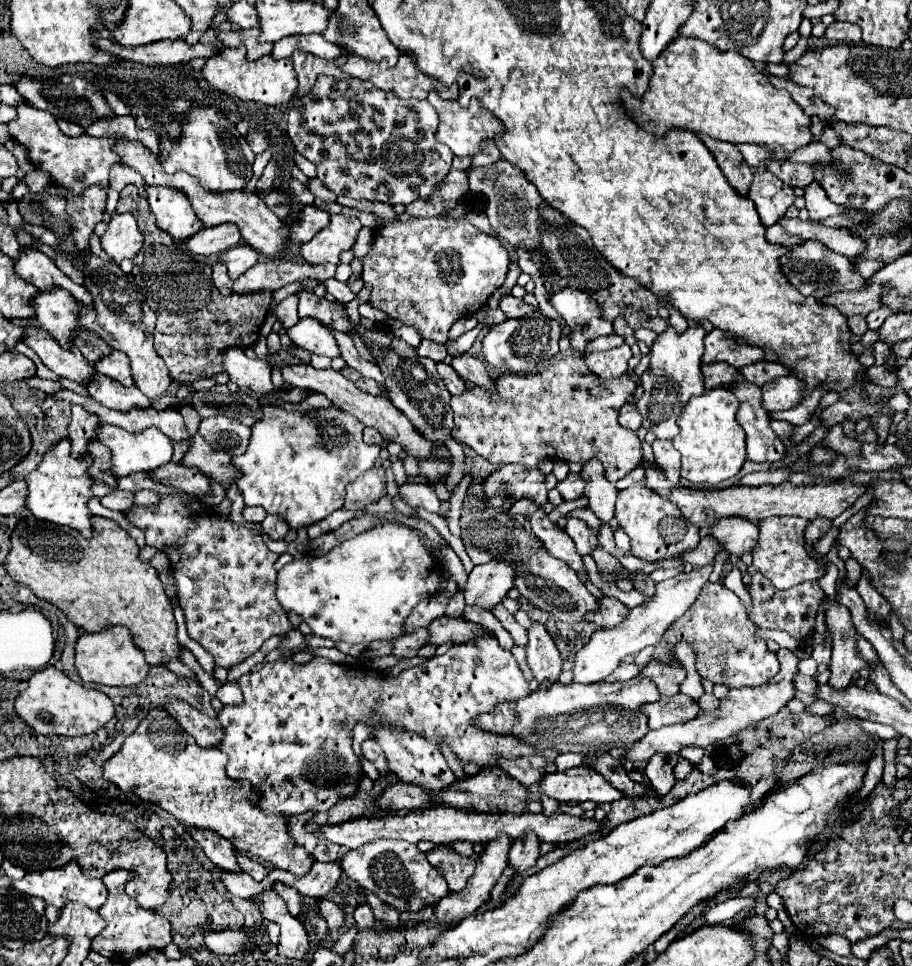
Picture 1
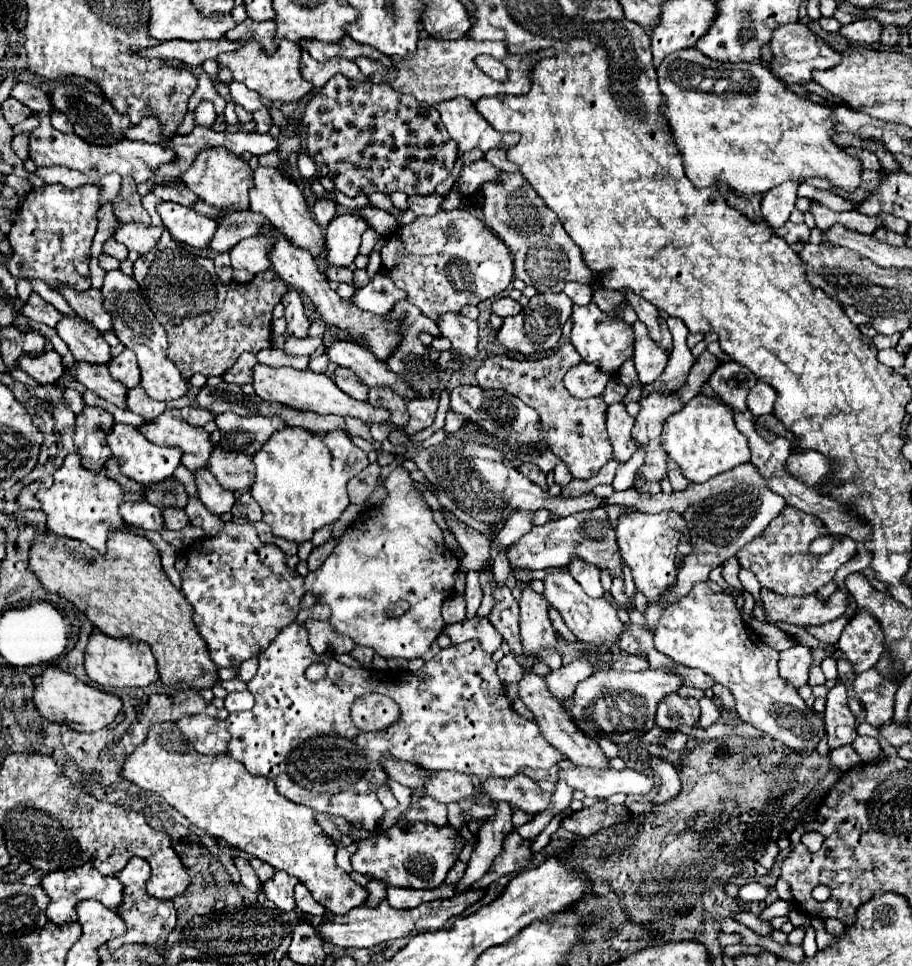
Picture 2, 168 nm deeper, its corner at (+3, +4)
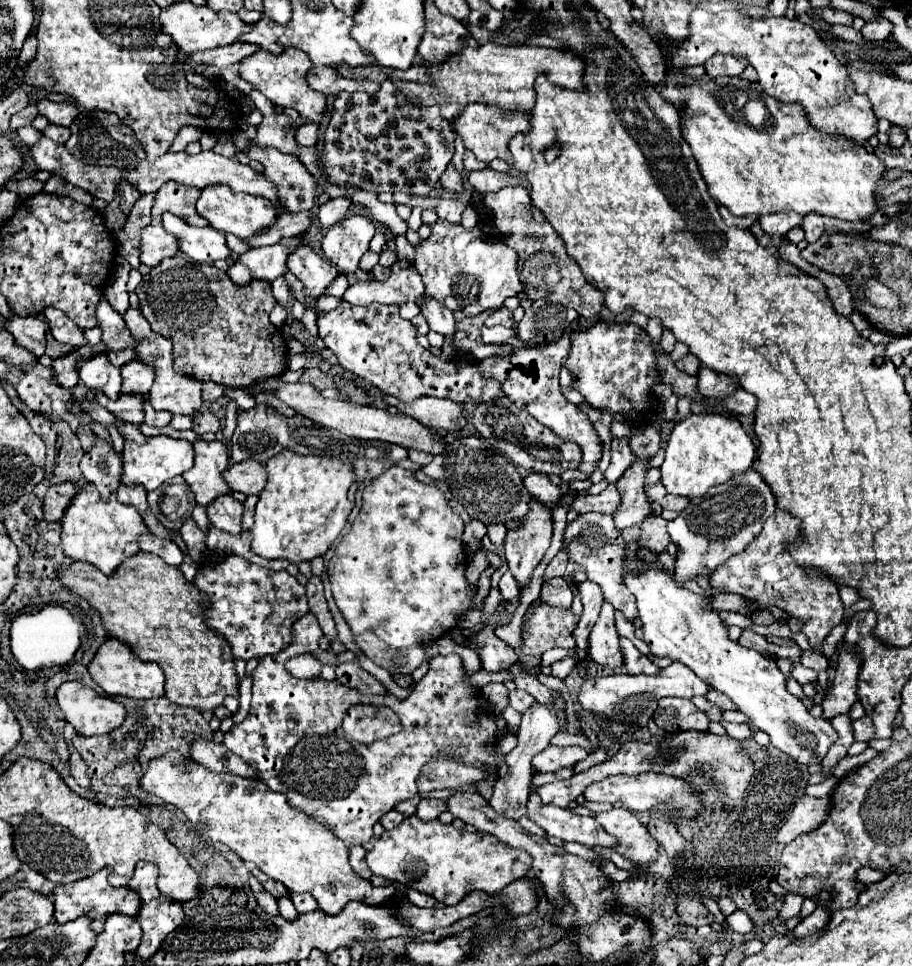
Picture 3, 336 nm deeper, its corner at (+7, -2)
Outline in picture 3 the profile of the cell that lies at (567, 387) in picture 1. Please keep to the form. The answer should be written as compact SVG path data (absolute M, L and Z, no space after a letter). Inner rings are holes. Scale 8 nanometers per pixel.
M566 330L558 340L552 342L552 346L536 346L536 348L518 348L510 356L488 356L480 360L478 370L484 378L494 378L500 382L502 392L522 410L530 412L532 418L536 418L540 424L550 428L562 442L576 442L582 452L582 460L578 464L578 472L592 474L604 454L604 442L594 430L588 416L572 402L564 398L558 386L558 374L560 368L566 364L570 354L570 330Z

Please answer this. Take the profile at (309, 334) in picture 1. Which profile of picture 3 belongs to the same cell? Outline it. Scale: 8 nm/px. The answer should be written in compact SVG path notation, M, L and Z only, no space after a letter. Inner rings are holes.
M382 394L382 400L390 406L396 406L402 414L412 416L414 420L418 420L424 426L460 430L466 424L466 414L464 414L462 406L456 402L422 396L422 398L416 398L416 400L404 404L402 400L396 400L394 396L388 396L388 394Z

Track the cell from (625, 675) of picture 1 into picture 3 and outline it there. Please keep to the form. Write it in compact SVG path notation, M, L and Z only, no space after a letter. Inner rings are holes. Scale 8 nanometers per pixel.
M620 638L622 654L624 654L624 666L630 674L656 674L660 668L652 664L628 638Z

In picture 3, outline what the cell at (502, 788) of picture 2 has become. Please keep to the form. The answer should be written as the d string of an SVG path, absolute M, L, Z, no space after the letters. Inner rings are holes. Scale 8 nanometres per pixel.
M536 792L528 800L528 818L544 828L548 834L560 840L574 840L584 846L614 846L614 840L604 832L604 828L590 816L576 816L570 810L558 806L546 806L540 802Z

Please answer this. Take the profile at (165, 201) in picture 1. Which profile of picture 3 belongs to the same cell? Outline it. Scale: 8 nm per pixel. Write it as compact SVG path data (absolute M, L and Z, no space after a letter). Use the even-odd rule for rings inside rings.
M170 212L162 214L162 226L176 236L180 250L186 256L190 256L194 262L212 264L216 260L226 260L230 256L224 234L212 230L212 226L206 228L190 226L186 220Z

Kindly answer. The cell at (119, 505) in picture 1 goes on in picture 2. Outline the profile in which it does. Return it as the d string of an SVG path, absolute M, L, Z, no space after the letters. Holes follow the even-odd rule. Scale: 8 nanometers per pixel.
M140 500L140 502L124 502L120 506L120 514L124 516L124 520L128 524L134 524L134 526L144 528L144 530L162 532L166 528L162 512L156 506L148 504L146 500Z

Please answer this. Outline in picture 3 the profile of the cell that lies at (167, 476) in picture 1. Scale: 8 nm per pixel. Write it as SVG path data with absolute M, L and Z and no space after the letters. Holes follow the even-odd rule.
M224 494L220 498L216 498L216 502L210 502L206 506L206 514L212 522L212 526L230 532L230 534L238 534L242 532L240 528L240 518L242 518L242 502L238 502L232 494Z

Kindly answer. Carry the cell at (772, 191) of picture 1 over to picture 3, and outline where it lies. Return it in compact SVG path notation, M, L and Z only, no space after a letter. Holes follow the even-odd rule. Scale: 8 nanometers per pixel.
M782 210L782 212L760 216L760 226L770 236L786 236L788 230L792 230L794 226L800 226L800 220L802 220L800 214L792 210Z

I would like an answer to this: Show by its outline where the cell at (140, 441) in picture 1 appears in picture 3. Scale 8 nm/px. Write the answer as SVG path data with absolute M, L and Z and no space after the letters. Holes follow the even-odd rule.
M150 436L144 444L136 444L134 440L124 440L122 448L122 482L124 484L142 484L148 492L160 488L174 476L184 474L194 464L192 444L188 440L174 440L168 436Z

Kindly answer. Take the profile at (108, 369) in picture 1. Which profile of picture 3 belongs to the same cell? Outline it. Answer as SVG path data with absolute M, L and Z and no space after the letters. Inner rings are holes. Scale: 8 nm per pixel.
M132 360L120 366L122 372L122 392L124 394L146 394L152 386L154 374L150 366L144 366L138 360Z

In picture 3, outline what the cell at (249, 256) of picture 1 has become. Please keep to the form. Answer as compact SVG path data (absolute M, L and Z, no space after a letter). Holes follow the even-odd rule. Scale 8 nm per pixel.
M294 238L278 242L274 246L264 248L250 248L248 252L238 256L238 262L248 266L252 272L252 278L272 282L274 278L282 276L286 268L286 258L294 250Z

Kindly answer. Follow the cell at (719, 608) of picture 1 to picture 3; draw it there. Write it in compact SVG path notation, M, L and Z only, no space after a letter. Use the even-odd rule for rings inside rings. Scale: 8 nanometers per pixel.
M638 540L628 542L622 566L626 570L624 584L638 602L644 642L650 652L686 664L710 688L724 692L748 716L748 726L766 732L780 752L808 766L822 762L828 746L836 742L836 732L824 718L814 718L802 700L788 692L786 676L776 666L776 660L730 640L728 626L724 626L718 610L710 608L710 598L678 586L660 558L644 560L638 556L640 548Z

